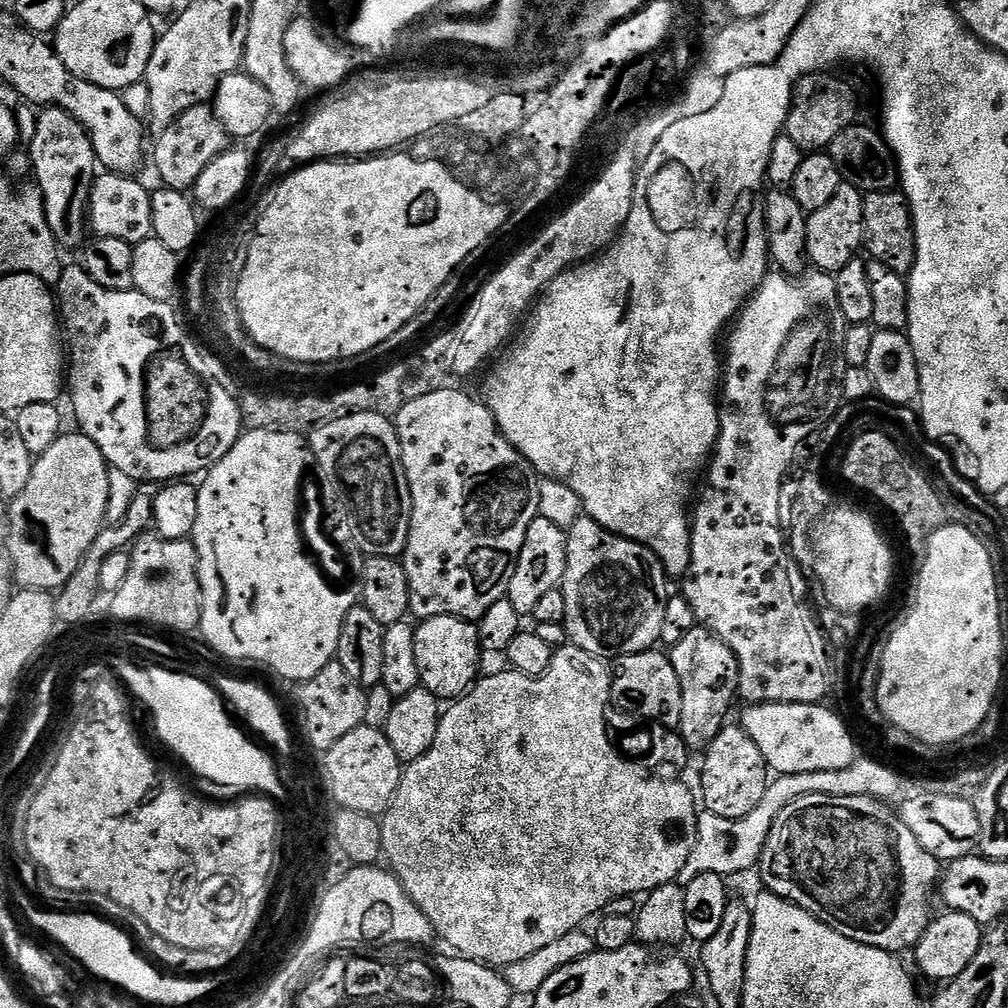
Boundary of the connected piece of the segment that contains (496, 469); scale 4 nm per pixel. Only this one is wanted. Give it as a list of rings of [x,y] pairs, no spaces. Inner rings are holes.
[[[455,386],[443,388],[434,394],[426,394],[422,398],[414,398],[414,402],[406,402],[406,406],[402,406],[402,410],[396,413],[394,423],[400,439],[402,462],[412,495],[410,530],[402,557],[406,576],[410,582],[411,615],[413,617],[416,615],[416,618],[420,620],[429,620],[435,616],[457,616],[463,620],[479,622],[486,614],[486,610],[490,610],[490,606],[494,606],[494,602],[507,597],[510,578],[514,578],[514,570],[518,562],[518,554],[522,550],[522,542],[526,542],[526,530],[530,530],[530,522],[534,522],[534,518],[540,514],[538,510],[538,486],[541,477],[533,468],[532,463],[500,432],[494,414],[484,405],[483,399],[476,397],[475,400],[474,397],[459,392]]]

